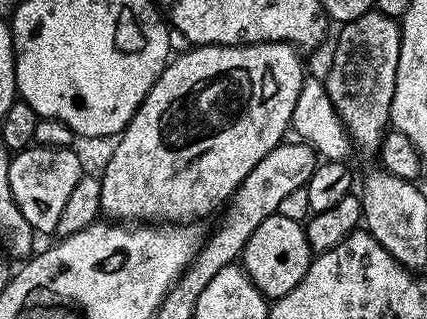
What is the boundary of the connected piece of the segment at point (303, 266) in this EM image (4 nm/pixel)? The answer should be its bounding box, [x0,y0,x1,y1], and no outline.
[240,214,311,302]

